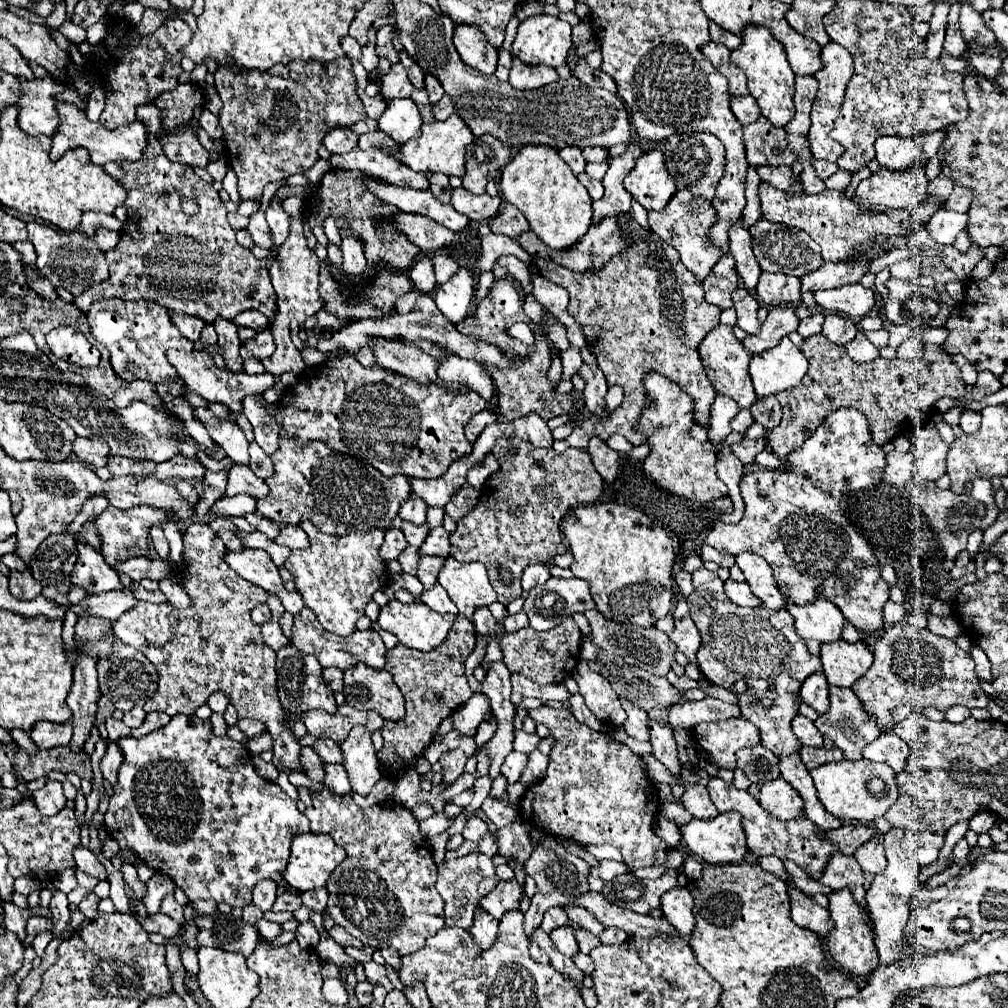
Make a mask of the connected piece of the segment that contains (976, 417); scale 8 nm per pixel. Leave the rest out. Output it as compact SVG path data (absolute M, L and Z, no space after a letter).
M964 410L962 418L960 418L960 426L964 432L974 434L980 428L980 412L972 412L972 410Z

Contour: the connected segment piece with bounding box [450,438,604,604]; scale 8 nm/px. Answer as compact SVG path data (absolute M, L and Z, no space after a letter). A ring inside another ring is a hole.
M500 438L492 454L498 458L500 470L484 482L478 504L450 534L450 556L460 562L482 562L498 592L498 602L510 604L522 594L520 576L528 564L546 564L556 554L566 552L560 534L562 516L572 506L594 504L602 494L604 480L596 472L590 454L580 448L568 448L558 456L518 438ZM502 570L510 572L510 584L500 580Z

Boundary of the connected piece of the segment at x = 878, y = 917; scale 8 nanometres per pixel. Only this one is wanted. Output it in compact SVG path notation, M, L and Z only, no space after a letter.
M892 828L888 834L884 834L888 866L882 874L874 876L874 880L866 892L866 904L868 904L870 918L872 918L870 922L872 922L874 942L878 948L878 958L880 958L878 966L888 966L908 954L914 954L914 950L908 946L908 942L902 936L902 928L906 926L906 920L908 920L908 902L910 902L912 894L918 890L918 886L922 886L934 874L944 872L948 868L948 860L938 860L938 858L934 860L934 864L930 864L926 868L918 868L914 856L904 848L906 832L912 834L912 830L904 830L904 828Z

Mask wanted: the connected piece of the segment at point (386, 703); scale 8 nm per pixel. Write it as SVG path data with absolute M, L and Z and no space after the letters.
M364 662L344 672L344 696L358 710L378 710L386 720L404 718L404 696L386 670L374 670Z

